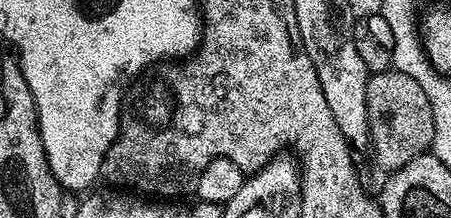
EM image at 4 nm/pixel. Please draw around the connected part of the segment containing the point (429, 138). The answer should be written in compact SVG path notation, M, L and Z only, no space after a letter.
M390 67L370 76L367 83L367 123L369 145L382 174L388 175L399 167L407 167L411 159L432 150L435 119L431 99L427 99L427 91L423 91L411 75L403 75L397 69Z

